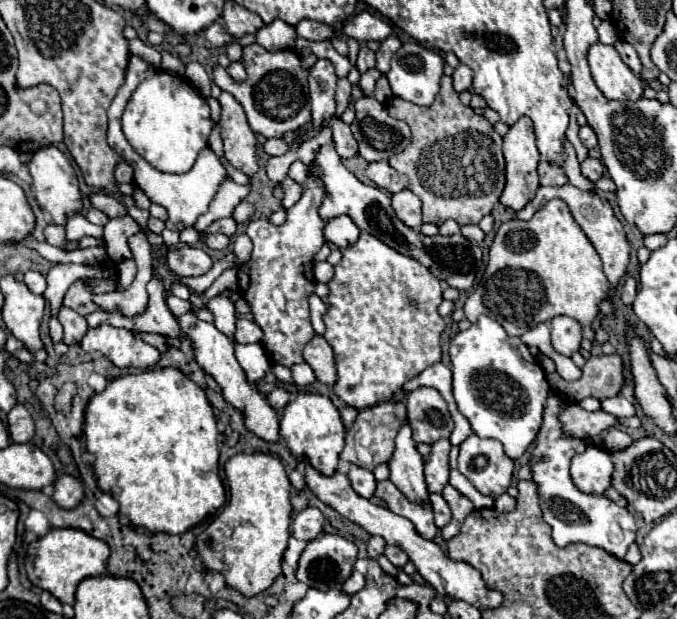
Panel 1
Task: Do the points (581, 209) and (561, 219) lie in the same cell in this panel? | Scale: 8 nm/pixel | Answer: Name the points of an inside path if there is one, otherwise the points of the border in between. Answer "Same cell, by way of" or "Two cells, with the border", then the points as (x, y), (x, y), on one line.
Two cells, with the border (522, 220), (531, 220), (551, 200), (563, 200), (569, 207), (576, 225), (580, 226), (588, 241), (591, 241), (591, 244), (595, 247)

